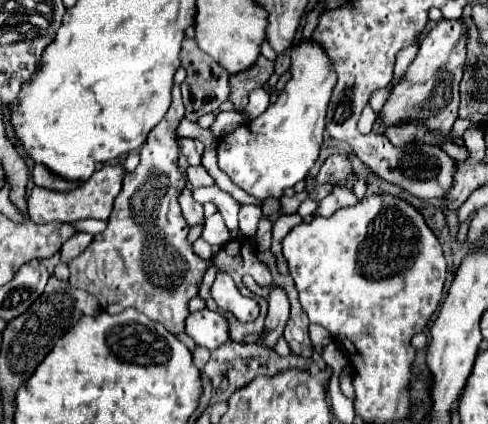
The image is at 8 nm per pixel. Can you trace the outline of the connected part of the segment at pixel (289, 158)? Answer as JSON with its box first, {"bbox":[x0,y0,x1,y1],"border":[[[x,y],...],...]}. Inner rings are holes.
{"bbox":[216,38,334,200],"border":[[[312,38],[296,42],[292,48],[290,80],[288,80],[286,88],[282,90],[282,96],[276,100],[276,104],[268,106],[268,108],[276,108],[276,110],[266,110],[258,118],[246,120],[234,132],[226,134],[218,142],[218,148],[216,148],[218,166],[230,176],[230,180],[236,186],[240,186],[250,196],[254,196],[258,200],[264,200],[268,196],[280,198],[284,188],[290,188],[296,182],[304,180],[306,172],[310,172],[310,168],[314,166],[314,162],[318,158],[318,152],[322,146],[324,124],[326,124],[324,116],[326,116],[326,108],[331,99],[332,88],[334,88],[334,66],[330,64],[330,58],[326,56],[326,52],[322,52],[322,44],[314,44]]]}

